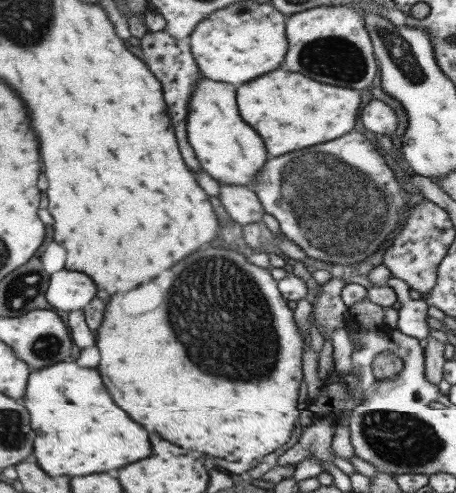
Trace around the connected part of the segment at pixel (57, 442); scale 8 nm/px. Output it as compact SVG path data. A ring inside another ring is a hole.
M74 359L31 371L22 404L38 434L34 456L50 476L86 476L118 470L152 454L148 432L138 426L108 394L97 369L83 368Z

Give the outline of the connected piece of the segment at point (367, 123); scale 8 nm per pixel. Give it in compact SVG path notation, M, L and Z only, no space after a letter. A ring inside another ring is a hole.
M374 98L363 108L361 119L364 127L376 136L391 136L400 124L398 112L386 102Z

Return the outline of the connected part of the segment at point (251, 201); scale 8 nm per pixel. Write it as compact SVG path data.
M219 184L218 197L228 214L242 227L254 222L262 222L264 207L252 188L246 186L228 186Z

